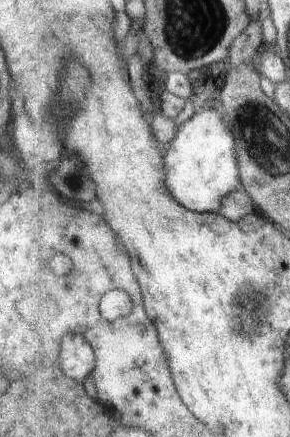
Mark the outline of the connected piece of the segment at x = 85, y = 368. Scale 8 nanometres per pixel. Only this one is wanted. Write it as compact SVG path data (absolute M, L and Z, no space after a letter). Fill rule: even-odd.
M68 333L63 340L61 367L69 377L85 381L95 371L98 357L92 343L79 333Z

